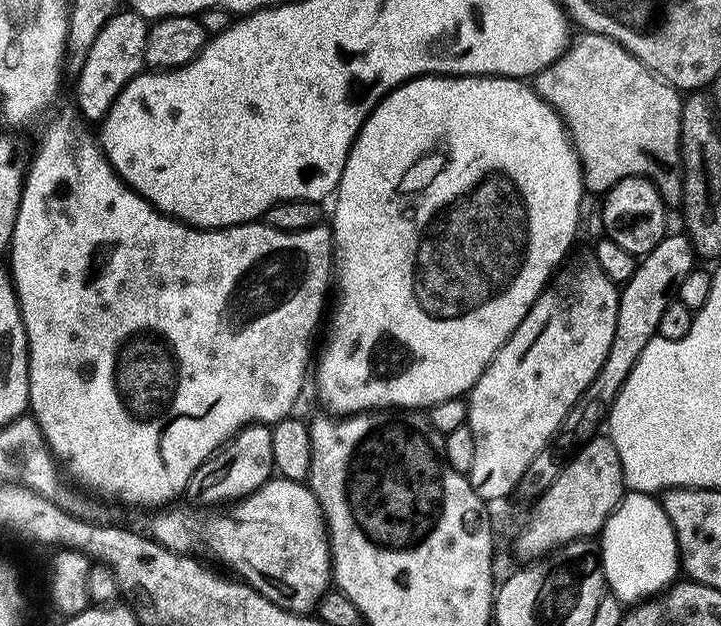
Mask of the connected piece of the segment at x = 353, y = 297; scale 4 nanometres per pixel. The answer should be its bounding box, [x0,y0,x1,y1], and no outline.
[314,76,586,416]

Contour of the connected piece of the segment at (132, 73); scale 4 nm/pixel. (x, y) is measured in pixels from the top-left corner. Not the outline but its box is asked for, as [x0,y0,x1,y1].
[76,10,150,122]

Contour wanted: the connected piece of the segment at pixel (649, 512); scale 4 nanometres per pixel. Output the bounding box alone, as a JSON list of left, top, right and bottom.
[598,491,680,604]

